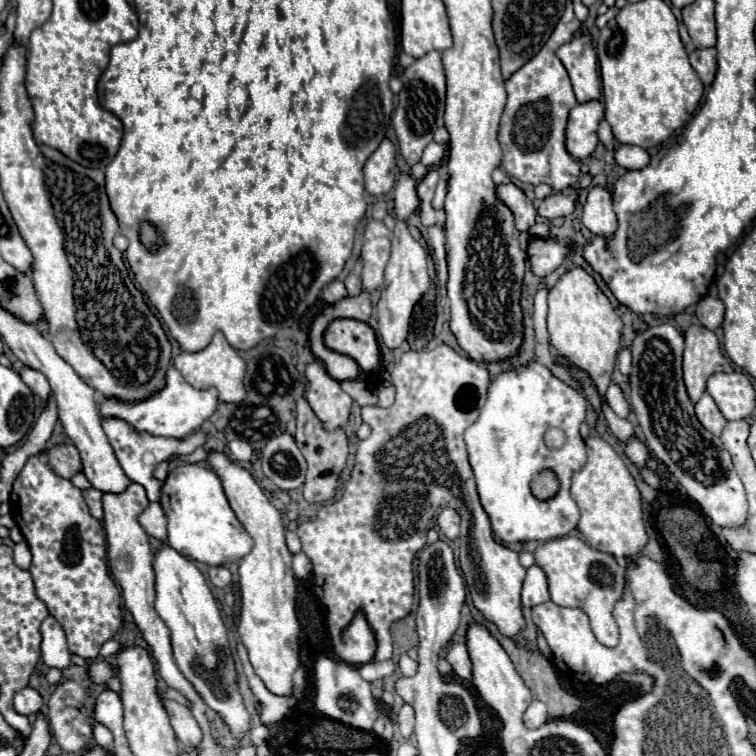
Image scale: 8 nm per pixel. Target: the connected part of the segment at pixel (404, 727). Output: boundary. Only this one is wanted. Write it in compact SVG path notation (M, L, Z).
M405 704L401 710L399 710L399 730L401 730L401 736L403 738L411 738L411 734L413 734L413 724L415 724L415 712L413 712L413 708L409 706L409 704Z

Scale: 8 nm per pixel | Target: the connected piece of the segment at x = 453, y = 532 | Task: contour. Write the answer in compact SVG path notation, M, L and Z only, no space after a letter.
M443 508L439 518L437 518L437 524L439 524L439 530L449 538L449 540L455 540L459 536L459 514L453 510L453 508Z

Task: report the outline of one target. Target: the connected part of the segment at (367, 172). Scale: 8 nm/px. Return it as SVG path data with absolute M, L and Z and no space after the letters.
M385 138L363 166L365 192L371 196L387 194L393 188L393 178L395 178L393 166L395 166L395 148Z

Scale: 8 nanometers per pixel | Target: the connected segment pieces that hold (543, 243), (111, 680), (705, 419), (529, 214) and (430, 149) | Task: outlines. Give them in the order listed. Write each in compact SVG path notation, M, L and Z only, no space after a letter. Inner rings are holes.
M531 238L527 256L529 256L529 260L531 260L533 272L535 272L539 278L545 278L549 272L553 272L553 270L563 262L563 256L565 256L569 250L571 250L571 248L563 248L559 242L553 242L553 240Z
M107 662L91 664L91 666L89 666L89 672L91 672L93 682L97 682L97 684L107 684L107 686L109 686L111 690L115 690L115 692L121 690L121 684L119 684L119 680L113 676L113 670L111 670L111 666L109 666Z
M705 392L701 398L699 398L699 402L695 404L695 414L697 414L697 418L699 418L699 422L709 430L709 432L713 432L715 436L721 436L721 430L723 430L723 426L725 426L725 418L723 418L723 414L719 412L719 408L717 408L717 404L713 402L713 398Z
M499 184L497 186L497 198L513 212L515 216L515 228L517 230L529 230L535 224L535 206L533 200L525 196L525 190L517 184Z
M431 142L431 144L425 148L425 152L423 152L421 164L425 164L425 166L429 166L429 168L431 168L433 164L437 164L437 162L443 158L443 154L445 154L445 146Z

